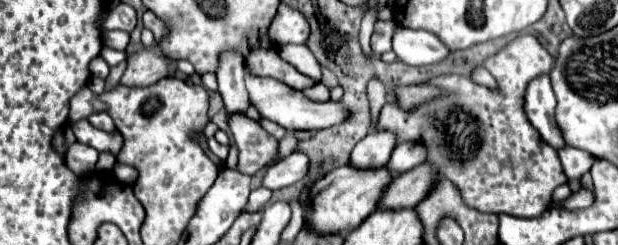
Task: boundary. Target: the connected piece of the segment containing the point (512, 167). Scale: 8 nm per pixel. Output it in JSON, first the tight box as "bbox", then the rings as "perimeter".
{"bbox":[375,36,567,218],"perimeter":[[[517,36],[515,40],[505,44],[503,50],[499,50],[495,56],[489,56],[485,62],[487,66],[491,66],[491,74],[497,80],[497,88],[487,88],[475,84],[471,78],[455,74],[435,76],[427,84],[439,88],[439,96],[409,110],[401,108],[397,100],[391,100],[381,108],[375,128],[393,132],[397,136],[397,142],[421,142],[427,148],[425,162],[429,162],[437,174],[443,174],[457,186],[467,206],[479,212],[505,212],[519,218],[537,218],[549,208],[553,190],[559,184],[567,182],[567,178],[561,170],[557,150],[541,144],[539,132],[533,128],[525,114],[525,90],[533,78],[551,72],[555,58],[541,46],[535,36]]]}

